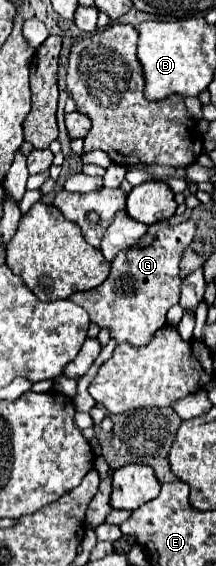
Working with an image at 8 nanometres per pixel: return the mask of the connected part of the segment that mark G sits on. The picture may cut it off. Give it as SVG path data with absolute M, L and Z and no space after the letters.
M193 220L179 222L175 226L157 222L147 228L147 234L127 250L121 250L113 264L109 278L87 292L77 292L71 300L85 308L91 322L99 328L109 328L111 338L117 344L129 342L133 346L145 346L153 334L165 326L165 314L179 302L181 276L179 262L183 250L193 242L197 224Z

